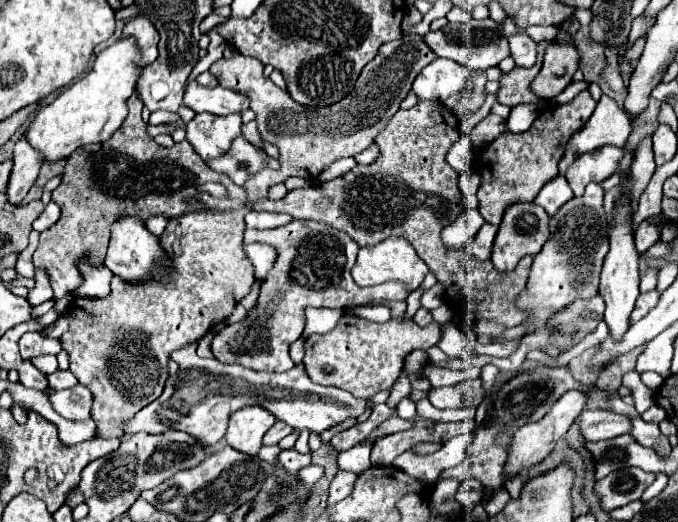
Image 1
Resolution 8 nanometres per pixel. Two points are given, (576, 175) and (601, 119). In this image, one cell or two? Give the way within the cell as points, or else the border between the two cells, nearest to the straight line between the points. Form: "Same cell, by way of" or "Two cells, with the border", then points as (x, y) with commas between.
Two cells, with the border (565, 176), (574, 159), (577, 159), (577, 156), (582, 153), (595, 151), (606, 145), (615, 145), (616, 147), (623, 148)

